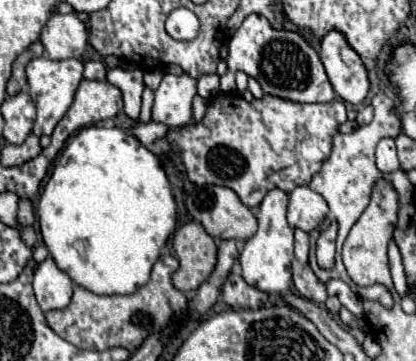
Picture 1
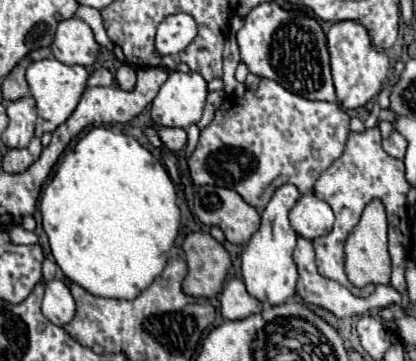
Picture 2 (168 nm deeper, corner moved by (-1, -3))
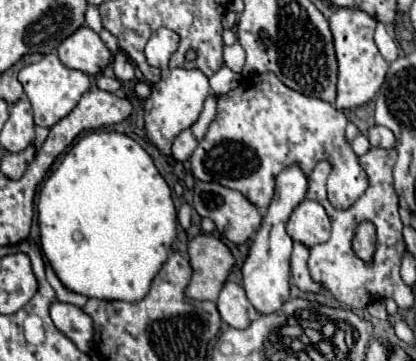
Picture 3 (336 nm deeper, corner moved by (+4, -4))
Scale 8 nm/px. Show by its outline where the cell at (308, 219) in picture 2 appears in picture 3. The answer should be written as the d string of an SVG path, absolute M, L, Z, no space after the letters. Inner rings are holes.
M304 199L290 215L286 225L288 235L306 247L328 241L330 237L330 217L324 207L312 199Z

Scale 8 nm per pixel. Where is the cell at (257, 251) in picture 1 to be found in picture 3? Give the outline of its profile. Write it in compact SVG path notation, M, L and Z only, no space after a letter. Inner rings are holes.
M298 165L286 167L276 177L276 191L274 199L268 207L266 217L262 219L260 229L256 231L256 237L252 239L252 245L248 249L248 257L242 265L242 285L250 299L250 303L256 307L258 313L276 313L290 297L290 251L292 251L292 239L286 233L286 221L294 207L304 199L308 189L308 181Z

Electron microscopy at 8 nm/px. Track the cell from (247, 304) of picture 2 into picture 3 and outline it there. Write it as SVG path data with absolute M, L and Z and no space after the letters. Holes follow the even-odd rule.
M228 281L222 287L220 297L216 301L216 307L218 307L222 321L226 321L234 329L246 329L254 319L260 317L260 313L248 301L244 289L232 281Z

